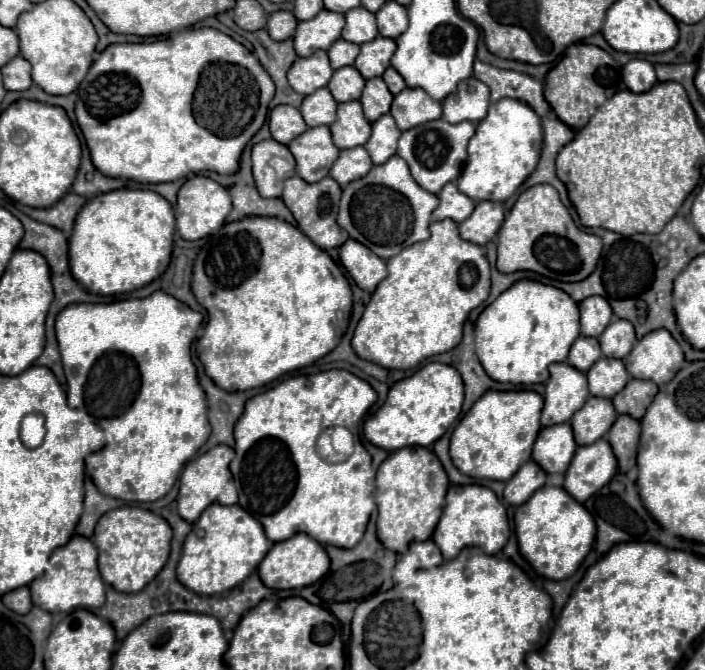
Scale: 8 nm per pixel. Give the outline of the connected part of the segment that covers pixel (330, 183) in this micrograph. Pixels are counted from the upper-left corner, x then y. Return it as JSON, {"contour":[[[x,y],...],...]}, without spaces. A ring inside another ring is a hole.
{"contour":[[[292,176],[290,180],[286,180],[284,184],[284,194],[282,194],[282,200],[284,204],[292,210],[296,222],[298,222],[298,228],[314,242],[318,244],[320,248],[328,250],[328,248],[340,248],[346,240],[348,240],[348,232],[338,228],[336,224],[336,214],[338,214],[338,200],[340,200],[340,194],[342,194],[342,188],[340,184],[326,176],[322,178],[320,182],[306,182],[302,180],[300,176]]]}

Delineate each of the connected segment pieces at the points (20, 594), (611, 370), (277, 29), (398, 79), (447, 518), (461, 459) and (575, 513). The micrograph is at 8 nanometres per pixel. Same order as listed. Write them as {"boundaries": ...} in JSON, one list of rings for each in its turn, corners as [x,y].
{"boundaries":[[[[20,586],[20,588],[4,594],[4,596],[2,596],[2,602],[4,602],[10,610],[14,610],[14,612],[18,612],[18,614],[26,614],[26,612],[32,608],[30,588],[28,588],[28,586]]],[[[606,356],[594,362],[594,366],[586,372],[586,376],[588,376],[590,394],[606,396],[606,398],[612,398],[614,394],[618,394],[630,378],[622,360],[614,360]]],[[[274,12],[268,16],[268,34],[274,38],[274,40],[286,40],[294,34],[294,28],[298,26],[298,20],[292,12]]],[[[390,66],[390,68],[386,68],[386,72],[382,74],[382,78],[384,78],[384,82],[386,82],[386,86],[390,88],[390,92],[392,94],[398,94],[398,92],[402,92],[404,88],[406,88],[406,82],[404,82],[404,78]]],[[[452,484],[446,494],[446,508],[434,530],[434,542],[446,560],[458,556],[464,546],[478,546],[486,554],[498,554],[507,543],[511,530],[504,506],[498,496],[480,484]]],[[[488,390],[482,394],[452,432],[450,456],[454,466],[472,478],[510,480],[510,476],[530,460],[532,444],[542,429],[540,412],[543,406],[542,396],[532,390]]],[[[542,486],[526,504],[518,506],[514,512],[514,526],[520,554],[540,576],[550,580],[564,580],[572,576],[590,552],[596,536],[596,524],[590,512],[558,486]]]]}

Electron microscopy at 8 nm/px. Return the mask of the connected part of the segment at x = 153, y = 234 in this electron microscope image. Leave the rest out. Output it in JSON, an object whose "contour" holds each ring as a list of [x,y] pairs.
{"contour":[[[120,188],[88,200],[76,216],[70,236],[72,276],[90,292],[122,294],[158,278],[170,262],[174,244],[174,208],[152,190]]]}

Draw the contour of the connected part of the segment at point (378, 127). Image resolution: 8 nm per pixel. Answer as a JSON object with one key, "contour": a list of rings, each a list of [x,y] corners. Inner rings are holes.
{"contour":[[[386,114],[386,116],[380,116],[372,124],[372,136],[364,144],[364,148],[368,150],[374,164],[382,164],[392,154],[396,154],[398,138],[400,138],[400,128],[396,126],[394,118],[390,114]]]}

